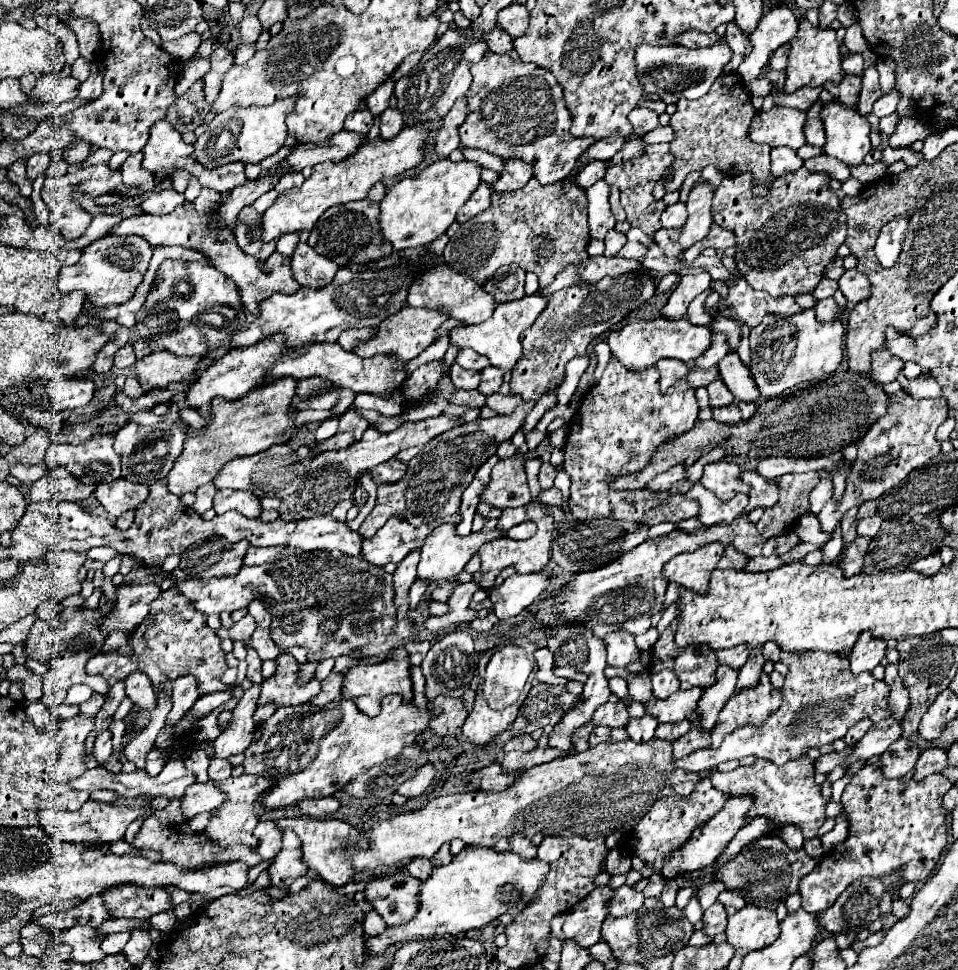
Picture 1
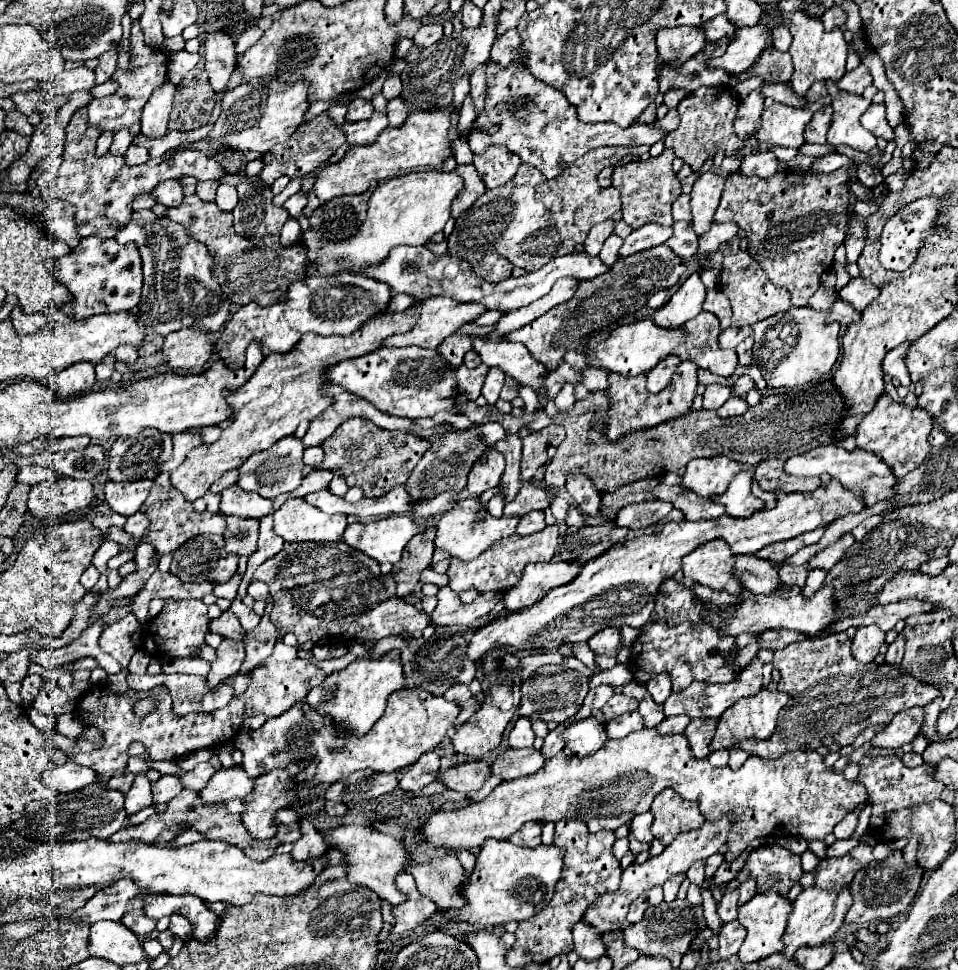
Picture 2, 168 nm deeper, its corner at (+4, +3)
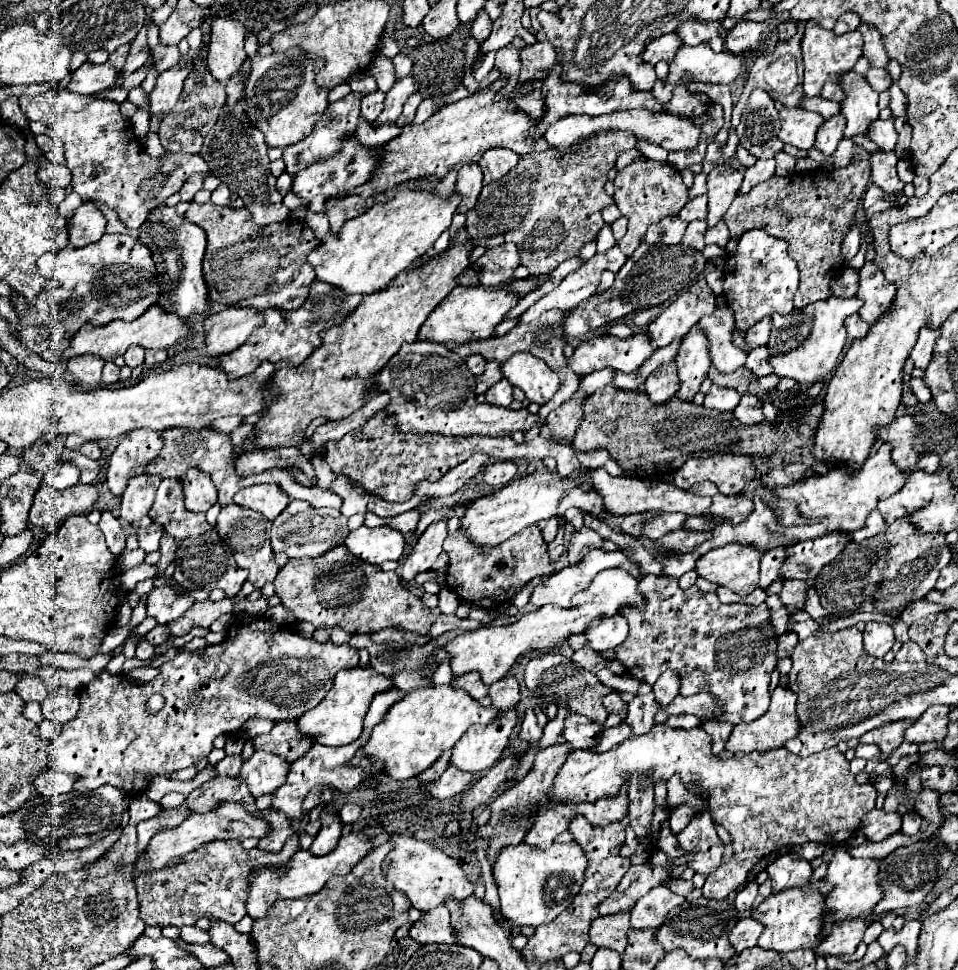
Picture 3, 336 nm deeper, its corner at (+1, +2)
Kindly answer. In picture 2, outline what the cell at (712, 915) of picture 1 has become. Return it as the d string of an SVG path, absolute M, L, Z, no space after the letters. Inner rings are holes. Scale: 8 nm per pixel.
M736 890L734 892L726 892L718 904L718 916L720 920L726 924L726 922L732 922L736 920L736 908L738 908L738 894Z

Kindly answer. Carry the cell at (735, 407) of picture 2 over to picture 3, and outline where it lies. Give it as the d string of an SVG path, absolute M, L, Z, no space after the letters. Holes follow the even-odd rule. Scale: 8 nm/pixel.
M743 395L739 407L733 411L733 415L743 423L743 425L761 425L765 421L763 415L763 403L753 397L753 395Z

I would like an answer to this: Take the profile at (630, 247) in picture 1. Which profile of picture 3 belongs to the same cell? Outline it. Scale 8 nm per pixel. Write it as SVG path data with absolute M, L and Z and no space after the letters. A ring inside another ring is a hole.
M677 215L673 217L667 217L667 219L661 219L659 223L651 225L647 229L647 235L645 235L645 243L665 243L665 245L677 245L681 243L681 237L687 229L687 221L681 221Z

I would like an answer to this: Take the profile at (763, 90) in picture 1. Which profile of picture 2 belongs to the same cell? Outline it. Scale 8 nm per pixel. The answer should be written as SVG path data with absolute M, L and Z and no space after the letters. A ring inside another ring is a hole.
M768 82L768 88L766 88L766 84L762 84L760 94L770 96L774 102L782 102L782 104L790 104L790 106L802 106L804 104L804 100L798 98L792 90L784 88L782 82Z

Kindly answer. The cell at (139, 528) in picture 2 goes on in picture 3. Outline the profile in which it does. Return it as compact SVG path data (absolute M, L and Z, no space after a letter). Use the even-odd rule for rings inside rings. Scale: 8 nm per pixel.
M151 523L149 527L139 527L139 547L143 547L143 551L147 551L147 553L157 551L161 535L163 535L161 523Z

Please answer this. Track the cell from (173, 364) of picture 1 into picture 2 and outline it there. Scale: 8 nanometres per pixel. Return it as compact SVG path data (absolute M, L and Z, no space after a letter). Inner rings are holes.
M180 330L176 334L168 334L160 348L166 356L166 366L174 374L200 372L210 360L212 350L214 344L210 344L210 336L202 330Z

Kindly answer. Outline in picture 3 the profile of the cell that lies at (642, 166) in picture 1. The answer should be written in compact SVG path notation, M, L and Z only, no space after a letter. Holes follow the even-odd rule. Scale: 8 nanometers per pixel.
M637 159L631 165L627 165L623 171L619 171L613 183L615 183L615 195L613 195L615 205L619 207L621 215L629 219L629 229L625 237L619 241L619 249L627 257L631 257L633 251L641 245L649 225L657 223L667 215L677 215L687 203L687 187L681 181L681 173L667 163Z

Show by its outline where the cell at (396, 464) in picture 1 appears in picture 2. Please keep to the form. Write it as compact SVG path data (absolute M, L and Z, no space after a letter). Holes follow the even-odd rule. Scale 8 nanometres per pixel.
M350 418L348 422L340 424L320 446L324 450L324 460L318 468L342 468L348 486L362 488L366 498L380 498L394 486L402 486L408 480L408 474L414 470L424 450L428 450L430 442L406 432L382 430L366 418Z

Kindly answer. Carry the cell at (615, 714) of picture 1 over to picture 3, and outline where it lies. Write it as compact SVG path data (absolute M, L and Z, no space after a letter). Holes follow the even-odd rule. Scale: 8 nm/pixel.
M611 691L605 699L603 699L603 705L605 705L605 709L609 711L609 713L615 713L615 711L621 711L621 709L627 709L627 703L619 697L619 693L615 693L615 691Z

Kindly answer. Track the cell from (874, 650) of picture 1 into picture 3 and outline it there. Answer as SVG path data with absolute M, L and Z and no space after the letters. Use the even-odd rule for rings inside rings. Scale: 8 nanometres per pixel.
M869 621L865 631L863 631L863 643L867 647L867 653L873 657L885 657L887 651L891 651L895 637L893 637L893 627L887 623L877 623Z

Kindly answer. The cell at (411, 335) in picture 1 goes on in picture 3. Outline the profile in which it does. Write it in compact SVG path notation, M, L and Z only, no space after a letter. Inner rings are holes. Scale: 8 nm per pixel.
M457 285L437 307L431 311L427 321L423 323L419 331L419 341L433 341L433 343L445 343L445 341L471 341L471 339L489 339L495 337L495 327L505 319L505 315L519 303L519 295L515 289L503 285L497 289L485 289L485 287L465 287Z

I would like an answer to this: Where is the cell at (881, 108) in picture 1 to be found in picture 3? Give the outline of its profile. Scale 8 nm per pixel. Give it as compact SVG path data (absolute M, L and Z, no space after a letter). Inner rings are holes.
M877 119L867 129L867 137L881 149L881 151L893 151L897 143L897 131L893 127L893 119Z

